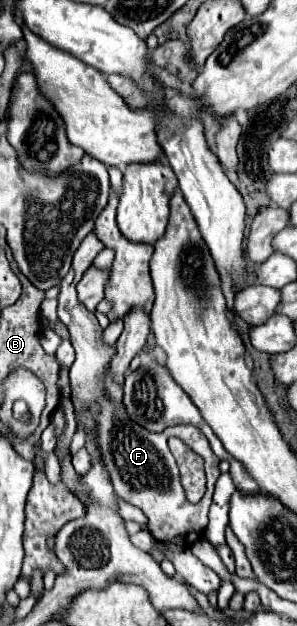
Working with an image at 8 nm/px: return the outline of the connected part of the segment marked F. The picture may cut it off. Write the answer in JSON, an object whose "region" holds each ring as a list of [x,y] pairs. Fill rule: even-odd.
{"region":[[[87,234],[85,240],[81,242],[81,246],[77,248],[75,256],[73,256],[71,270],[67,272],[67,276],[59,284],[59,296],[57,296],[57,300],[59,300],[59,320],[69,328],[71,344],[75,348],[75,362],[69,370],[69,378],[71,378],[71,386],[73,386],[75,418],[83,422],[85,432],[95,430],[101,452],[103,452],[103,460],[105,460],[105,466],[111,474],[111,482],[113,482],[113,488],[115,488],[117,496],[145,512],[145,516],[149,518],[149,530],[151,530],[153,536],[157,536],[157,540],[173,542],[175,538],[185,536],[191,530],[203,532],[207,528],[207,522],[209,522],[207,516],[209,516],[209,506],[211,506],[215,482],[221,476],[219,458],[213,454],[213,450],[211,450],[207,438],[201,434],[201,430],[191,426],[191,424],[171,426],[171,428],[165,428],[163,432],[149,432],[149,430],[141,428],[139,424],[135,424],[127,418],[123,402],[121,402],[123,388],[113,384],[107,378],[107,366],[111,362],[111,356],[115,354],[115,348],[105,346],[101,342],[101,332],[103,330],[101,330],[97,318],[91,312],[87,312],[87,308],[77,300],[77,292],[75,292],[75,284],[81,280],[83,272],[93,264],[95,256],[101,250],[103,250],[101,240],[97,240],[97,236]],[[93,402],[99,402],[103,406],[103,410],[97,418],[93,418],[91,412],[89,412],[89,406]],[[83,404],[85,404],[85,412],[79,414]],[[169,436],[183,436],[183,442],[189,448],[193,448],[197,454],[201,454],[201,458],[205,460],[207,492],[205,492],[205,496],[201,498],[199,504],[189,504],[187,498],[185,498],[185,492],[183,492],[181,482],[179,482],[179,470],[177,470],[175,458],[171,456],[171,452],[167,448],[167,438]]]}

